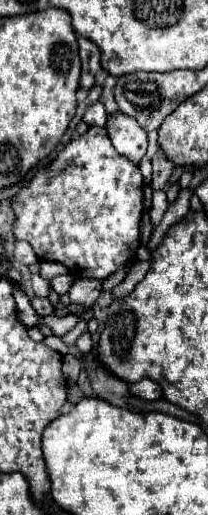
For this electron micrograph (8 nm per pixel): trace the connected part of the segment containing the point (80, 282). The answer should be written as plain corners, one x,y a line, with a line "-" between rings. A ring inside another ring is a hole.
76,277
68,297
70,297
70,303
76,303
76,305
82,305
82,307
90,307
96,301
96,297
100,295
100,291
102,291
100,289
100,281

